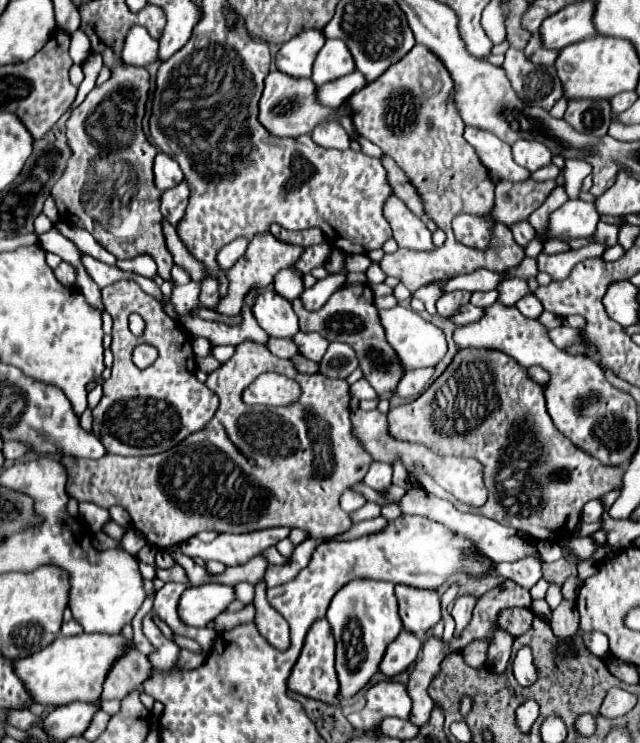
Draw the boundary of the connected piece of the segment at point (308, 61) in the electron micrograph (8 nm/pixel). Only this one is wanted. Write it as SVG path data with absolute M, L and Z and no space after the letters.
M311 29L301 31L301 35L289 39L281 45L281 49L275 55L275 65L281 73L295 77L295 79L307 79L311 77L311 65L315 55L325 43L323 31Z

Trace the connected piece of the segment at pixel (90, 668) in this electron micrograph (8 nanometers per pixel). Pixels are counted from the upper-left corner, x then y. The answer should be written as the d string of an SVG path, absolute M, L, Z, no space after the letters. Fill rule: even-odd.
M75 635L75 637L57 637L49 647L17 659L13 669L15 675L23 681L23 687L29 691L31 699L41 705L67 705L73 701L93 703L101 697L101 683L105 681L105 671L109 663L125 651L127 641L123 635ZM109 651L115 651L113 655Z

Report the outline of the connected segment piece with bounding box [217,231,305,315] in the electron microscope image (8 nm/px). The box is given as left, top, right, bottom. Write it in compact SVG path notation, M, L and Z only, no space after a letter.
M269 231L255 235L253 241L251 241L249 247L247 247L247 253L245 253L243 257L239 257L237 263L227 271L229 289L227 289L227 295L223 297L223 301L219 303L217 311L219 311L219 313L225 313L225 315L237 315L237 313L241 311L243 297L247 295L247 291L249 291L251 287L267 287L267 285L273 281L273 277L275 277L281 269L293 265L293 263L301 257L303 251L305 251L305 249L303 249L301 245L283 243L283 241L279 241L275 235L271 235Z

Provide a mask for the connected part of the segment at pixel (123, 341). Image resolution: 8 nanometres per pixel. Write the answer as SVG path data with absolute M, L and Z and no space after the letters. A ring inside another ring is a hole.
M117 281L109 287L103 287L101 293L103 293L105 311L113 317L113 343L111 343L111 349L113 349L115 361L113 361L111 377L103 383L103 399L93 409L93 433L101 439L107 453L115 453L115 455L143 457L143 455L157 455L157 453L163 453L167 449L173 449L183 439L187 439L191 433L197 433L197 431L205 429L209 419L213 419L213 415L217 413L217 407L219 407L217 395L213 395L213 391L207 385L203 385L195 379L197 361L195 361L195 353L193 353L193 345L191 345L193 337L189 335L187 329L183 329L183 325L177 319L171 319L165 313L163 305L155 297L147 295L133 281ZM131 313L139 313L145 321L145 331L139 337L135 337L129 331L127 323L129 323ZM139 343L151 343L159 349L157 361L147 369L139 369L131 359L133 349Z

